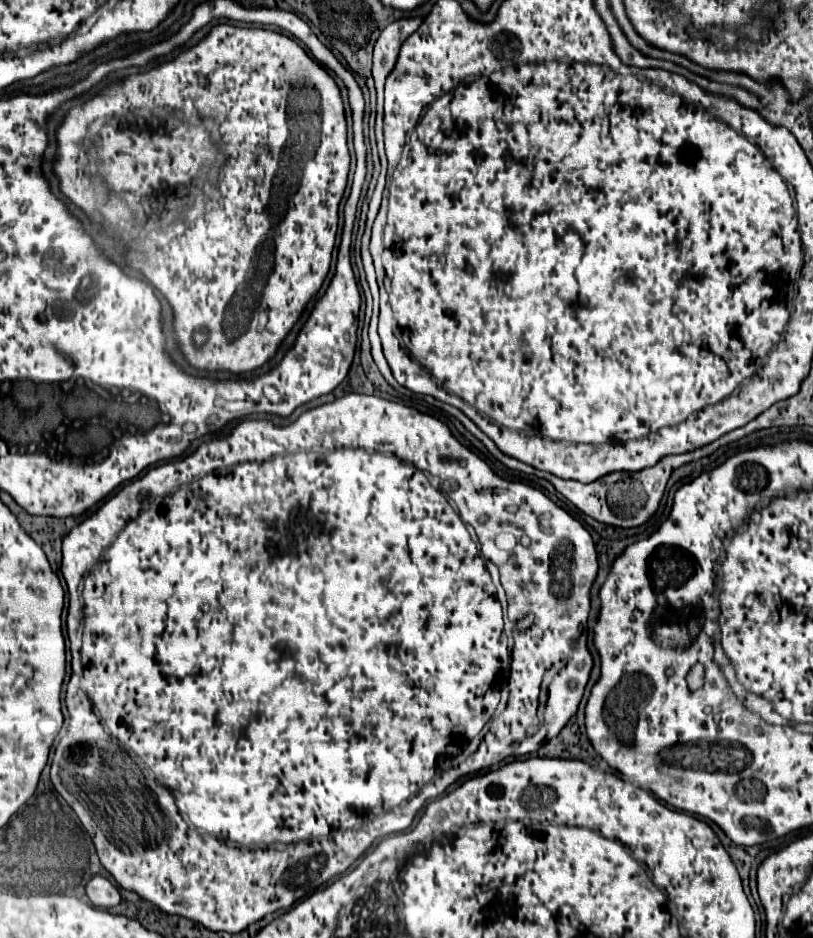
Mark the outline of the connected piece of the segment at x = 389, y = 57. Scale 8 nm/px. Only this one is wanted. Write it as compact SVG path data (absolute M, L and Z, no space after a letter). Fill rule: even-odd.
M410 16L410 18L400 18L394 20L392 24L388 24L380 38L376 40L374 46L374 68L372 68L372 76L376 82L376 92L378 92L378 114L382 116L382 102L384 102L384 80L390 74L390 70L396 64L398 58L398 50L402 46L402 42L416 32L416 28L422 24L420 16Z

